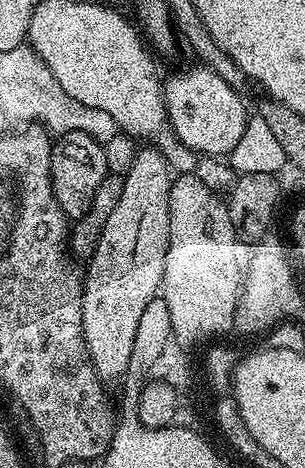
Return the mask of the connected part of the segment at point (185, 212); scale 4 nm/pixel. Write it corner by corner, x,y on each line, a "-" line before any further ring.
188,177
174,180
169,201
169,241
165,253
161,298
169,307
173,335
196,345
211,341
211,332
221,331
231,323
235,287
239,287
239,275
235,275
235,243
231,243
233,234
223,207
219,205
219,198
217,192
209,189
200,179

